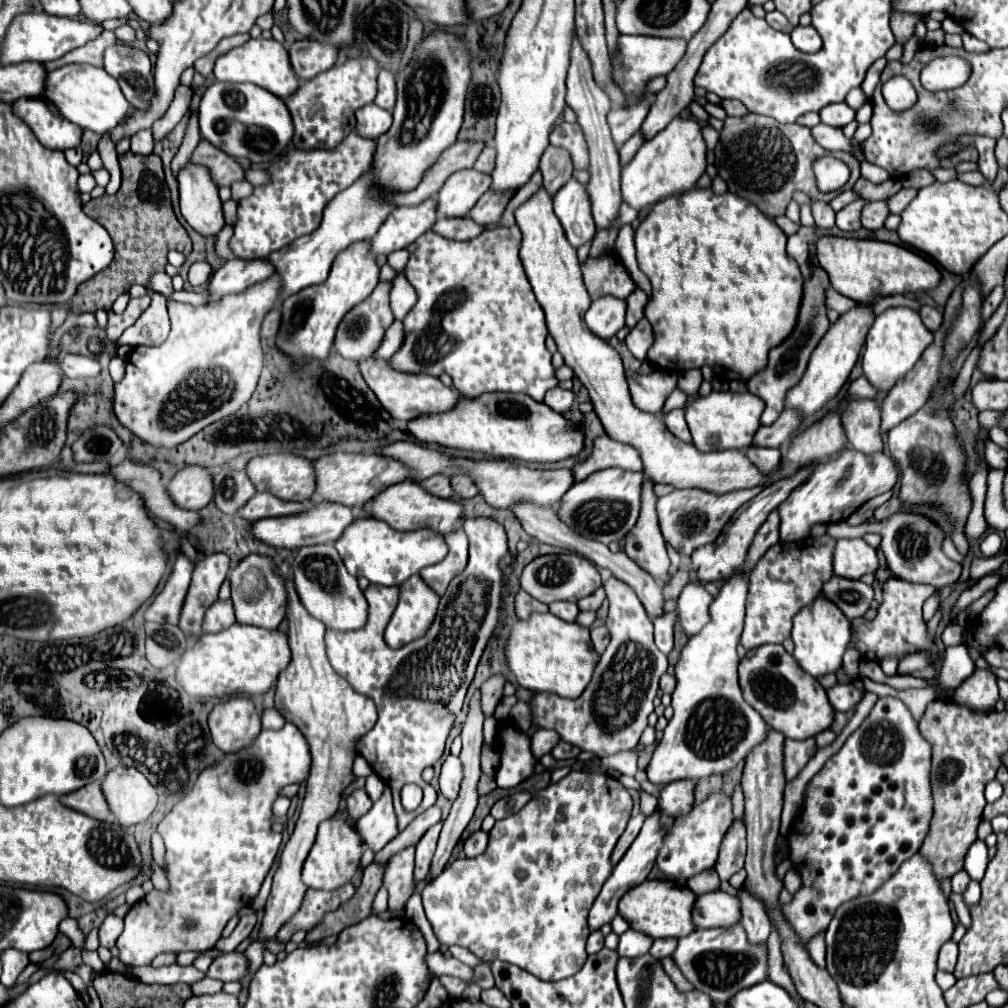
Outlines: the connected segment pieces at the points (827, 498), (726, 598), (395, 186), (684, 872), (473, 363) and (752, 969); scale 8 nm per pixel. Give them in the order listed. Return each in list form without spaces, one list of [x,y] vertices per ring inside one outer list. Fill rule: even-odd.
[[[846,448],[840,456],[818,464],[810,476],[790,492],[790,496],[778,506],[780,514],[780,540],[796,542],[810,536],[814,524],[840,522],[854,514],[862,504],[874,496],[894,488],[898,478],[896,464],[886,454],[864,456],[858,450]]]
[[[740,570],[728,578],[726,586],[722,586],[720,594],[714,598],[710,606],[710,622],[690,640],[686,642],[680,662],[676,664],[676,690],[672,692],[672,708],[674,716],[668,720],[668,726],[664,728],[664,736],[658,742],[652,760],[646,768],[648,780],[656,786],[666,786],[674,780],[690,778],[706,778],[712,774],[726,774],[732,770],[738,762],[742,762],[752,748],[762,744],[770,732],[770,726],[752,710],[742,694],[740,686],[736,682],[736,666],[740,662],[736,654],[736,644],[740,642],[740,630],[744,626],[744,610],[746,610],[746,596],[748,596],[748,576],[740,574]]]
[[[440,30],[426,34],[412,62],[396,78],[398,100],[392,112],[394,122],[390,130],[376,140],[370,170],[328,202],[318,230],[304,238],[296,238],[296,242],[284,246],[284,250],[268,256],[276,272],[282,276],[282,300],[306,286],[324,282],[338,252],[352,242],[370,240],[378,232],[382,222],[396,208],[390,196],[414,190],[422,182],[426,170],[432,168],[442,152],[456,142],[470,76],[468,50],[464,50],[464,44],[454,34]]]
[[[712,794],[702,804],[694,804],[692,812],[686,816],[678,816],[674,820],[672,830],[666,834],[660,854],[656,858],[658,868],[672,880],[684,880],[702,870],[712,868],[718,858],[720,842],[722,842],[726,830],[732,826],[732,822],[734,822],[732,802],[726,794]]]
[[[518,226],[488,228],[474,240],[456,242],[428,230],[416,240],[416,250],[406,264],[406,278],[418,292],[416,306],[404,318],[406,340],[402,348],[392,356],[392,366],[404,372],[438,374],[440,368],[454,378],[454,388],[468,396],[480,396],[484,392],[524,392],[536,402],[544,400],[544,394],[558,386],[552,366],[552,354],[546,350],[544,340],[548,336],[544,324],[544,312],[532,294],[532,286],[526,278],[518,250],[522,232]]]
[[[740,922],[732,928],[694,930],[692,934],[680,938],[678,948],[674,952],[674,960],[686,980],[692,982],[696,990],[708,994],[714,1002],[724,1004],[738,990],[754,986],[768,978],[768,946],[766,942],[750,944]]]

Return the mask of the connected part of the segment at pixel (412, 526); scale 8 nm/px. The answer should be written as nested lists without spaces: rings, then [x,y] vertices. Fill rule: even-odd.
[[[404,480],[404,482],[388,486],[380,494],[376,494],[368,502],[364,502],[362,510],[368,512],[376,520],[384,520],[390,528],[400,530],[400,532],[418,530],[418,528],[432,528],[440,534],[448,534],[448,532],[462,526],[462,520],[458,520],[458,518],[462,518],[462,506],[458,502],[432,496],[426,490],[422,490],[420,484],[414,480]]]

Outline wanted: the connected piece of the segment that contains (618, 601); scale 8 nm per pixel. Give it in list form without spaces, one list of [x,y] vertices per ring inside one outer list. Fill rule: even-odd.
[[[614,576],[608,578],[602,588],[610,604],[606,626],[612,640],[594,670],[592,682],[576,700],[536,692],[530,706],[538,728],[556,730],[564,742],[580,750],[590,750],[596,756],[610,756],[636,746],[640,734],[648,726],[650,712],[654,712],[652,700],[656,698],[658,680],[666,672],[668,660],[652,642],[652,620],[638,602],[636,592]]]

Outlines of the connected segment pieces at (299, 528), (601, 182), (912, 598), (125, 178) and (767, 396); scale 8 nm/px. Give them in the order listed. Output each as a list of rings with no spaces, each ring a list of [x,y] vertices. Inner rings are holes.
[[[320,502],[312,508],[308,508],[302,514],[296,516],[280,516],[280,518],[262,518],[260,522],[252,522],[250,526],[250,534],[272,546],[272,548],[302,548],[302,546],[312,546],[312,544],[328,544],[328,542],[336,542],[336,538],[340,538],[340,534],[344,532],[344,528],[354,520],[354,514],[348,506],[342,504],[332,504],[332,502]]]
[[[574,38],[574,44],[572,44],[572,62],[568,68],[566,86],[568,86],[566,104],[576,112],[578,124],[582,126],[586,140],[588,140],[588,148],[590,148],[590,184],[586,186],[586,190],[588,190],[590,202],[592,202],[592,216],[594,216],[594,222],[598,228],[608,228],[612,224],[612,220],[616,218],[618,206],[622,200],[618,148],[612,142],[610,128],[606,122],[606,114],[612,108],[612,104],[608,102],[608,96],[604,94],[604,90],[600,90],[600,86],[596,86],[596,82],[592,78],[592,68],[590,68],[588,56],[584,54],[578,38]]]
[[[888,578],[884,584],[884,602],[878,608],[874,620],[854,618],[852,624],[852,640],[848,648],[856,648],[866,662],[882,662],[884,658],[904,658],[916,652],[930,654],[930,666],[940,662],[938,648],[928,634],[928,626],[922,618],[922,604],[934,592],[934,586],[914,584],[900,578]]]
[[[126,152],[118,156],[118,160],[122,168],[120,190],[114,196],[104,194],[84,204],[84,212],[108,230],[116,248],[116,256],[108,268],[78,286],[78,292],[70,302],[74,314],[96,312],[100,308],[110,310],[114,300],[120,294],[126,294],[132,284],[148,286],[150,274],[164,272],[166,254],[170,248],[180,250],[184,254],[192,250],[192,242],[172,210],[170,192],[164,180],[160,158],[154,154],[140,156]]]
[[[812,266],[812,278],[804,286],[804,298],[802,298],[800,316],[798,316],[798,324],[796,324],[794,332],[786,338],[786,342],[782,342],[780,346],[776,346],[770,352],[768,368],[758,372],[746,384],[748,392],[760,396],[766,402],[766,410],[762,414],[762,424],[764,426],[770,426],[782,414],[782,410],[786,406],[786,392],[792,386],[796,386],[796,382],[800,382],[800,378],[802,378],[802,374],[804,374],[804,370],[808,366],[808,358],[810,358],[812,350],[818,346],[820,338],[830,328],[830,322],[826,318],[826,304],[824,304],[824,290],[826,290],[826,286],[830,286],[830,282],[828,282],[828,276],[824,274],[824,270],[820,266]]]

